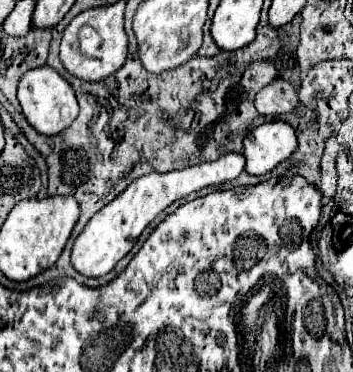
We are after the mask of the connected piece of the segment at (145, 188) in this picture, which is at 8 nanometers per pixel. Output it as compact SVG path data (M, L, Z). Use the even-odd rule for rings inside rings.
M226 153L216 161L192 165L186 169L172 169L168 173L148 173L144 177L134 179L124 193L120 193L114 201L104 205L84 227L84 231L76 237L72 245L72 267L86 277L100 277L114 269L114 265L132 249L132 243L138 235L150 225L150 221L172 205L176 199L196 193L204 187L220 185L236 179L244 171L244 157L240 153Z

